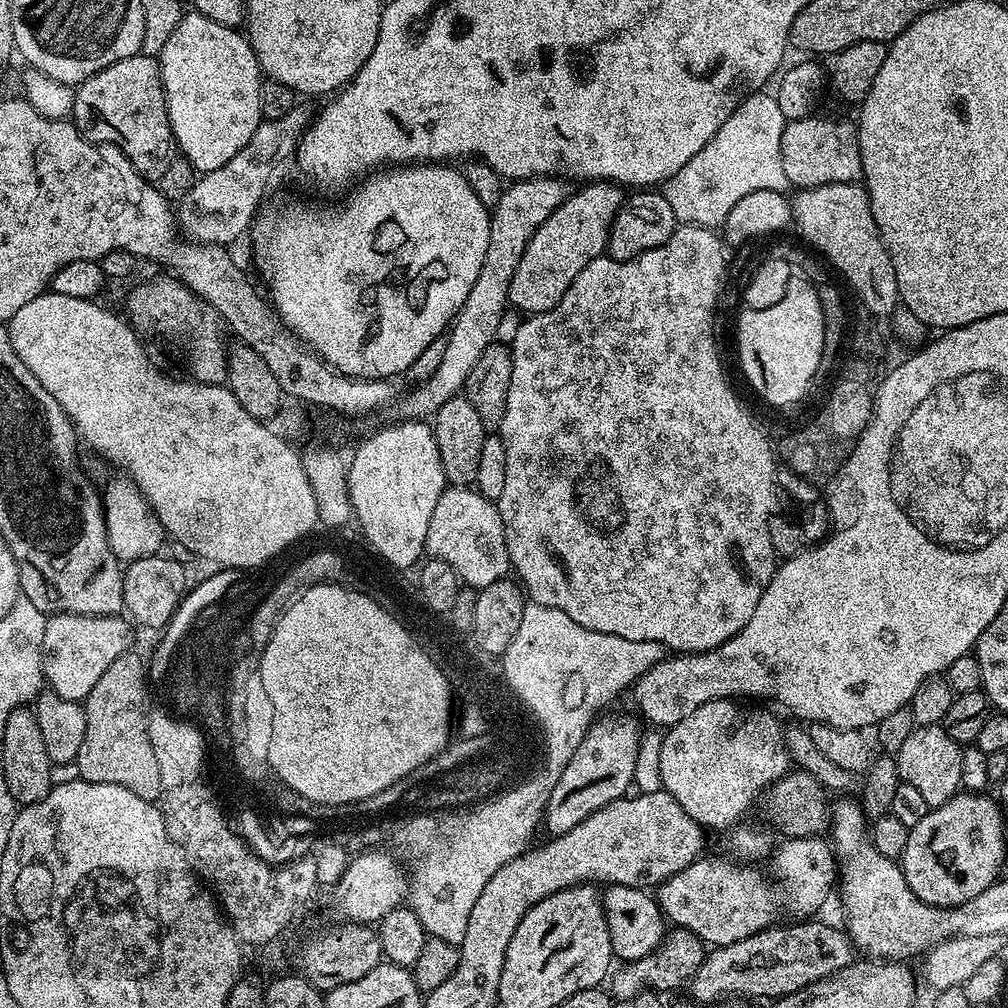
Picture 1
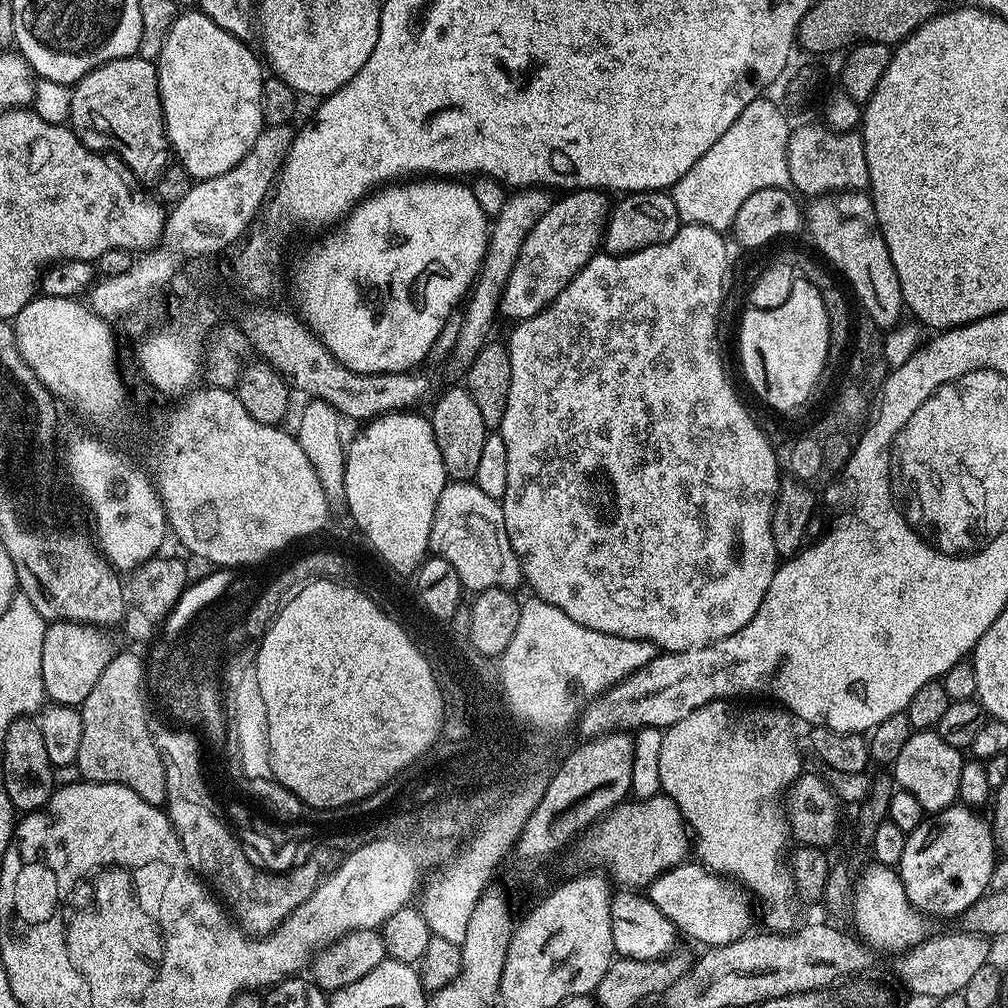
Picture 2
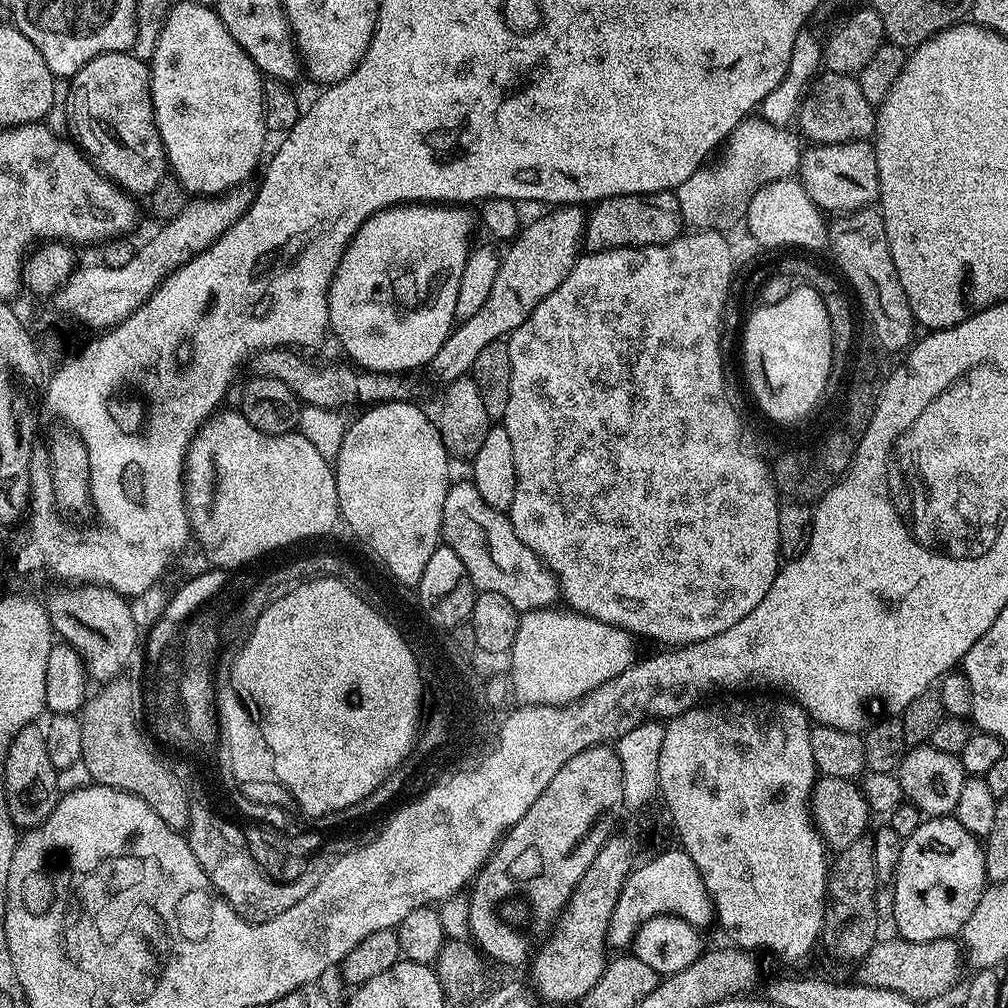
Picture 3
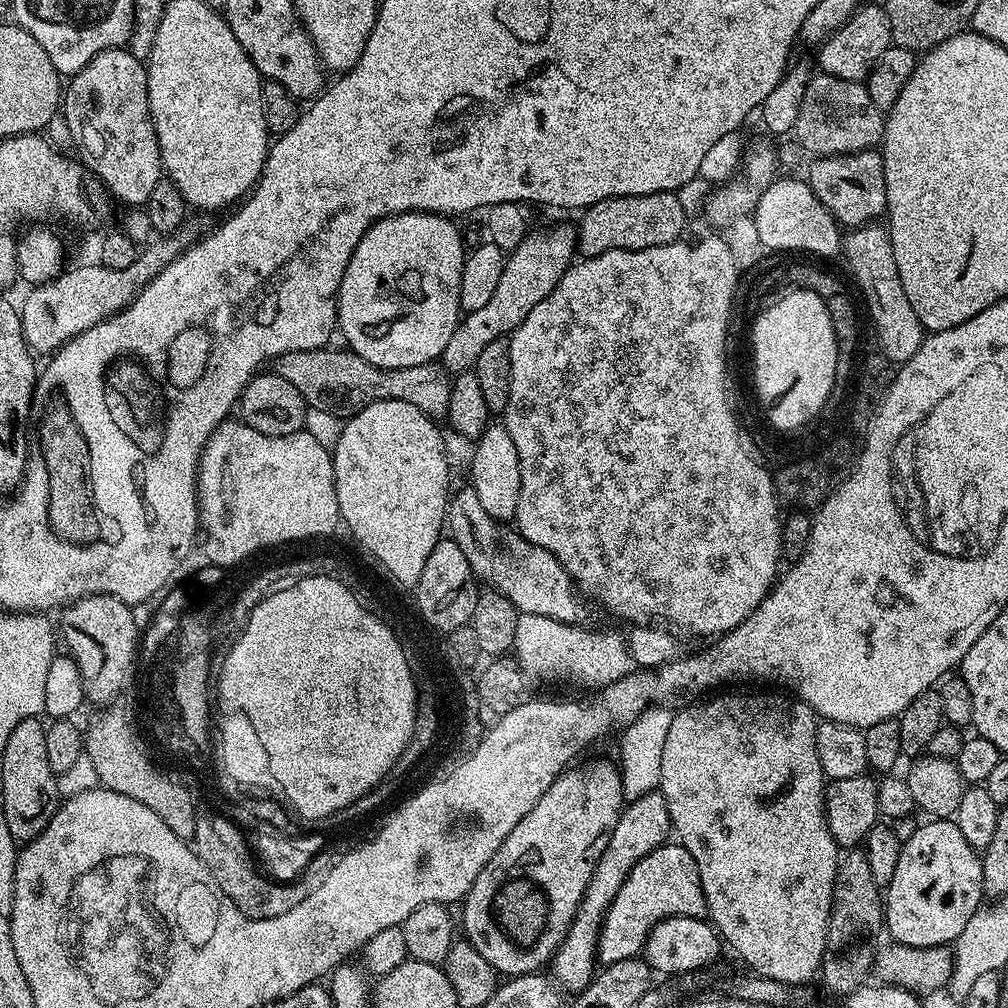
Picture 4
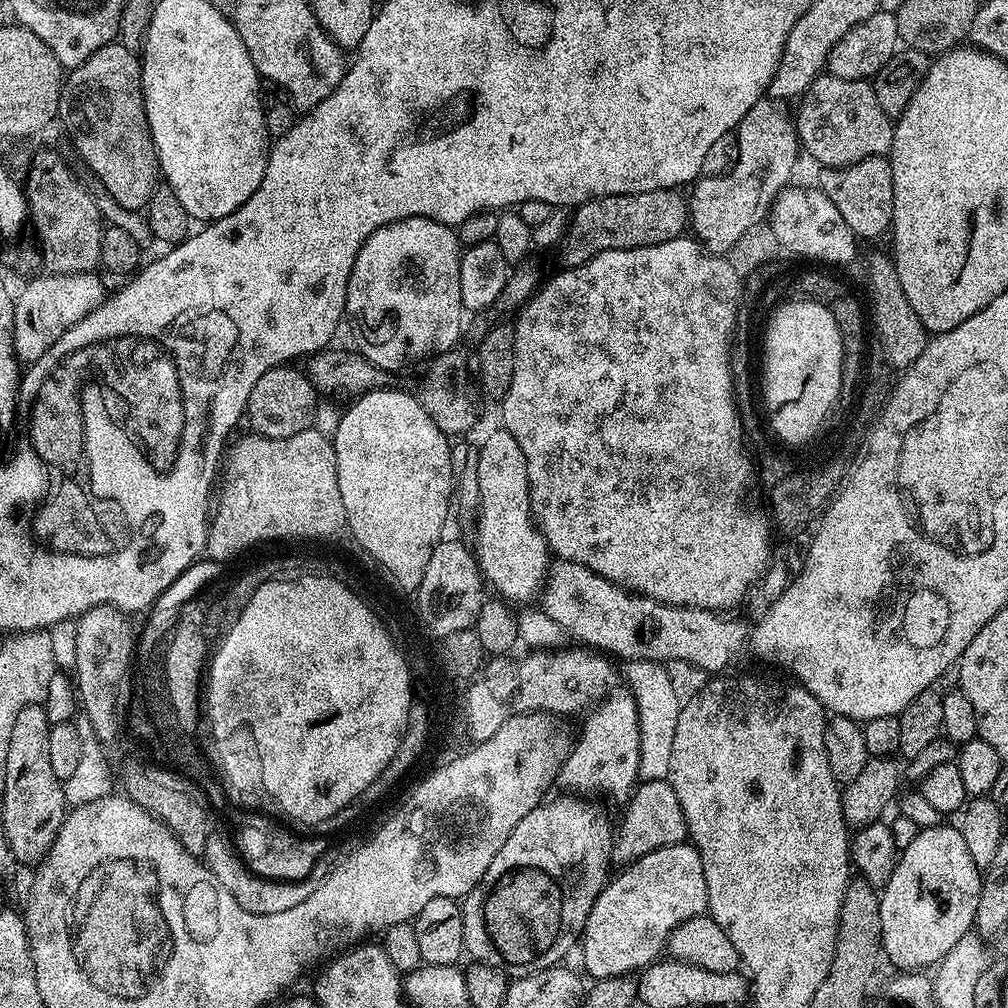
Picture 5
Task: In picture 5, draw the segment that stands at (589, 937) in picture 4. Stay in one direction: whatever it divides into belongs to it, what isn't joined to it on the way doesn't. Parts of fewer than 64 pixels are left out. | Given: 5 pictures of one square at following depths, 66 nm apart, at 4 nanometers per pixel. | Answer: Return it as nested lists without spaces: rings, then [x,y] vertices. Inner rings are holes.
[[[667,779],[645,780],[637,783],[627,797],[624,817],[614,832],[612,841],[612,864],[627,866],[638,858],[650,854],[659,848],[685,843],[688,835],[686,818],[678,806],[678,796]]]

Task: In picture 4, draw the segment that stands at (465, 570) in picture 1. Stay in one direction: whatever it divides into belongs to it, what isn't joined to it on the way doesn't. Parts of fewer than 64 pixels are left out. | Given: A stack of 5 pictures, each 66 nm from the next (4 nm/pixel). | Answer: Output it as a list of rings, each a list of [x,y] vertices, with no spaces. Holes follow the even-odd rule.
[[[464,486],[460,493],[453,495],[448,502],[446,528],[449,537],[466,555],[470,563],[473,577],[486,586],[494,589],[511,600],[516,610],[526,613],[554,618],[567,624],[581,623],[586,614],[583,599],[578,597],[575,584],[569,578],[568,571],[541,548],[535,549],[536,558],[526,554],[516,556],[505,552],[499,538],[499,525],[490,514],[486,514],[486,506],[478,502],[478,494],[471,486]]]

